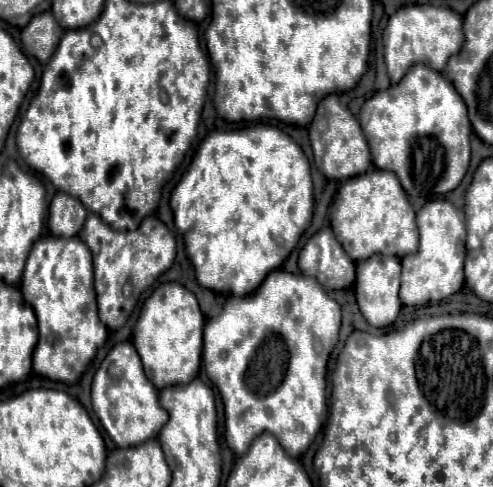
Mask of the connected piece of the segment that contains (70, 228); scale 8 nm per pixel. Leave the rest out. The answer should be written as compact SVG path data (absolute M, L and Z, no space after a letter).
M56 194L50 204L48 228L54 236L76 236L86 220L86 210L80 200L68 194Z

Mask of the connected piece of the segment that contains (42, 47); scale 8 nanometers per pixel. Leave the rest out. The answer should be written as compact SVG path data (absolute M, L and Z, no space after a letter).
M50 10L36 14L28 26L22 30L22 46L26 54L38 58L40 62L48 62L56 44L60 42L62 28L56 24Z

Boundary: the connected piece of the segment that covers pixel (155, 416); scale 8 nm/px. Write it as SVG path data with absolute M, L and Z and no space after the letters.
M132 342L116 344L104 358L92 382L92 410L104 426L106 434L120 448L142 444L144 440L156 438L160 428L168 422L168 412L158 404L158 390L146 378L140 364L140 356Z

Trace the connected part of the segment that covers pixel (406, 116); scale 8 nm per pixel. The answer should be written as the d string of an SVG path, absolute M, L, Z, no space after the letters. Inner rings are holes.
M414 64L398 84L368 98L358 120L370 144L374 166L394 172L408 196L446 194L462 182L470 164L472 126L462 96L440 72Z

